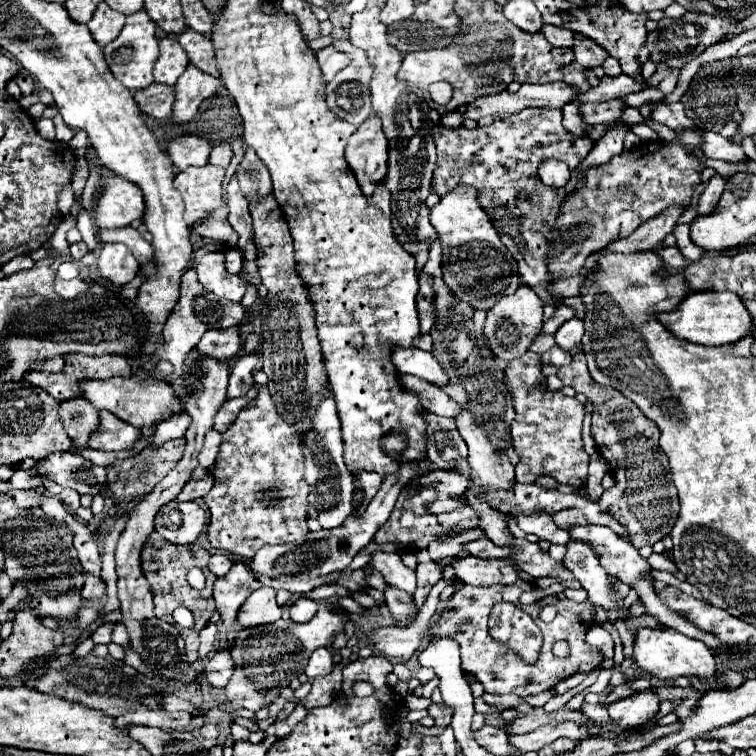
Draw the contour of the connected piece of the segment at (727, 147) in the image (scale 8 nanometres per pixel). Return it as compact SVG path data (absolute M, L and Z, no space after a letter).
M704 132L702 152L708 158L720 158L728 162L748 162L748 156L744 154L740 144L734 144L730 138L724 138L716 132Z

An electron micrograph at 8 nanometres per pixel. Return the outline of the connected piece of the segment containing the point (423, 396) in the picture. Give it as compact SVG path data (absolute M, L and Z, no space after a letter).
M400 374L400 384L404 386L404 390L412 390L420 394L420 402L424 402L424 410L430 410L438 416L452 416L452 418L460 414L460 406L456 406L456 402L442 388L438 390L438 386L408 374Z

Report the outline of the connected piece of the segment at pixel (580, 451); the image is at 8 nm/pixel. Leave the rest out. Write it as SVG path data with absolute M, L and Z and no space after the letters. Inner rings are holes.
M534 352L508 362L504 368L516 408L516 418L512 422L512 444L520 456L516 464L516 482L534 482L538 476L552 476L560 484L580 490L586 486L588 474L588 454L582 444L584 404L562 392L550 392L540 368L540 354Z

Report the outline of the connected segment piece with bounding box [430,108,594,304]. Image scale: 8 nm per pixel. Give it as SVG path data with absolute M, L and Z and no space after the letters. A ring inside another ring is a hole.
M524 108L518 114L496 116L490 126L474 130L464 126L458 130L434 126L432 136L438 150L438 162L430 190L444 196L460 184L476 186L482 208L490 214L496 230L500 232L502 244L516 258L522 282L532 286L546 304L558 304L558 300L554 300L548 292L554 280L546 264L550 256L546 232L558 216L560 202L574 190L576 178L572 178L564 188L548 188L538 178L538 166L550 158L562 160L568 166L578 166L588 156L594 142L566 132L562 126L562 110L552 108Z

